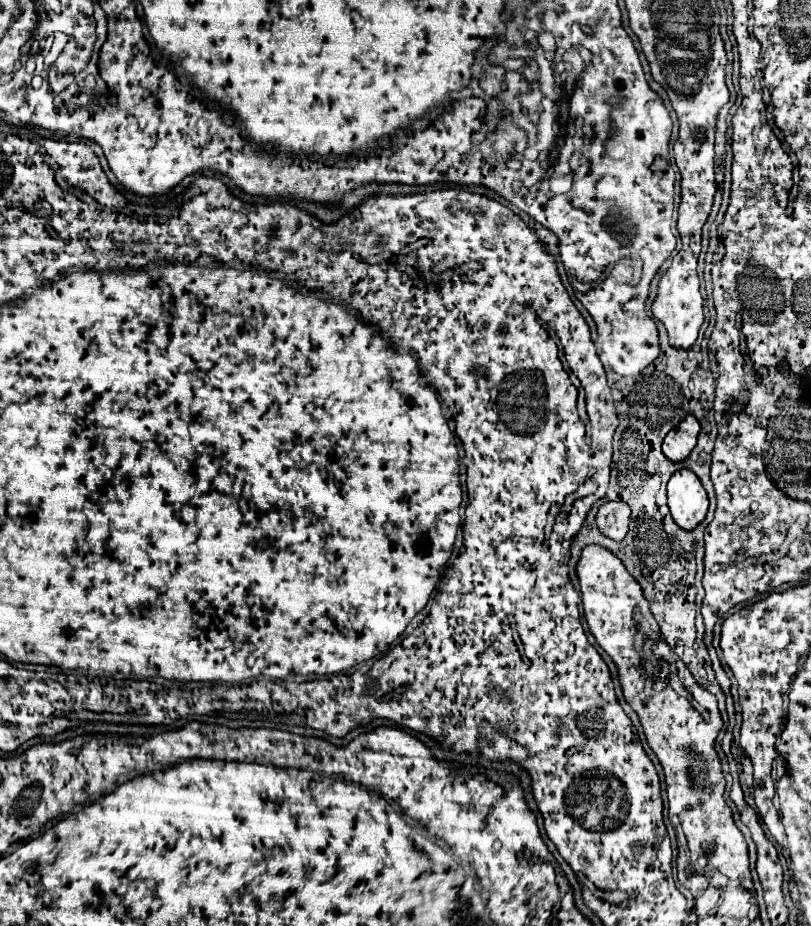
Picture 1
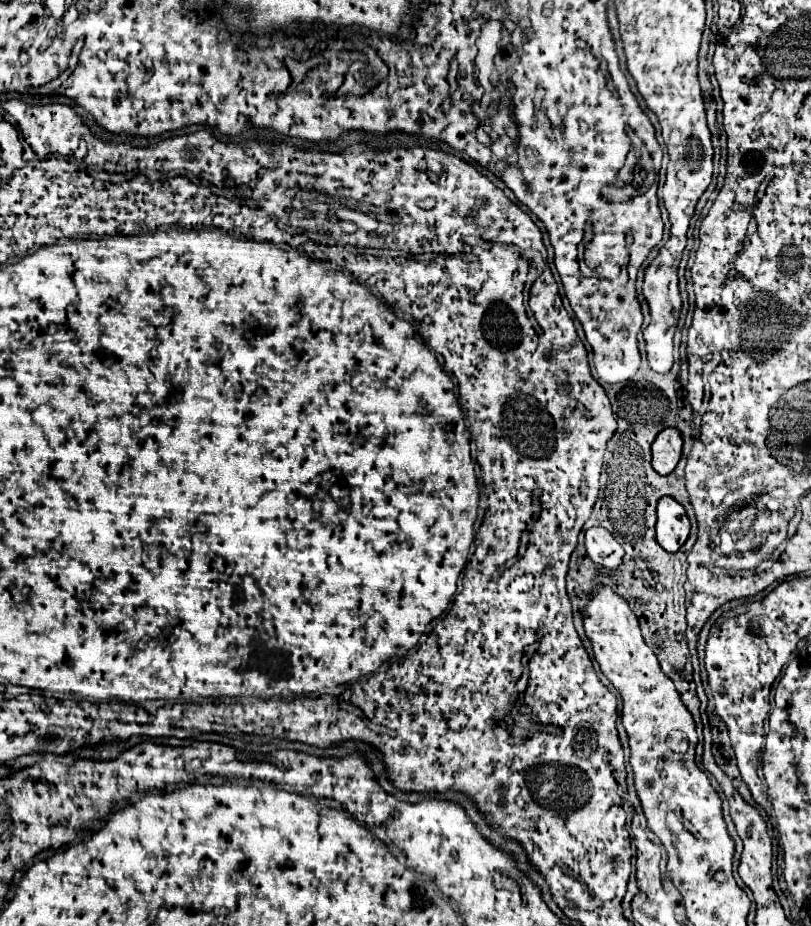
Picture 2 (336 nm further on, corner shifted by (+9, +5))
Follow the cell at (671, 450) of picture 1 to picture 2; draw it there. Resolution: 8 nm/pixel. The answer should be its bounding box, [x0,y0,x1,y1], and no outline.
[653,428,681,476]

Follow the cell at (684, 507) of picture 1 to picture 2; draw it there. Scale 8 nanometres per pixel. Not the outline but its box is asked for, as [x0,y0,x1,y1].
[655,496,689,552]

